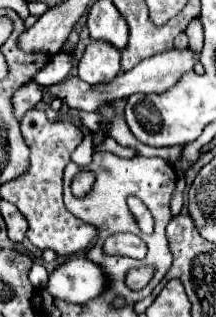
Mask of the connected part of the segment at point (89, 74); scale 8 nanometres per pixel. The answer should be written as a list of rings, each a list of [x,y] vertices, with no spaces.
[[[91,40],[77,70],[79,78],[91,86],[111,82],[121,72],[121,52],[117,52],[111,44]]]

